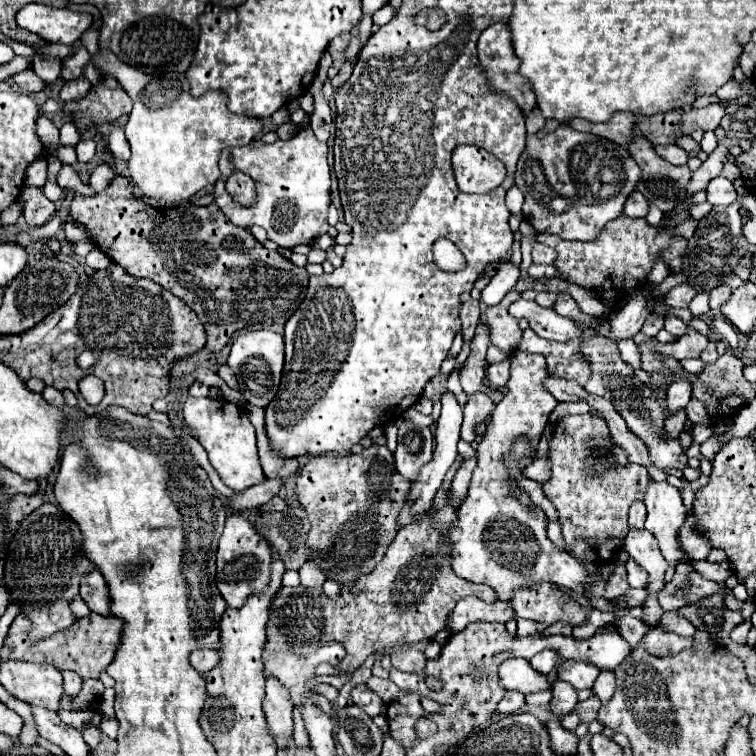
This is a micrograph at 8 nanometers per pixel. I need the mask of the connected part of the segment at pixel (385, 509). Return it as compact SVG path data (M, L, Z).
M371 444L361 454L323 454L309 460L297 476L297 500L303 504L309 520L307 532L307 548L311 552L309 562L317 562L327 580L335 580L339 586L347 586L353 590L359 576L371 572L379 560L385 556L387 546L393 542L397 534L397 520L409 498L407 480L395 472L393 454L387 446Z

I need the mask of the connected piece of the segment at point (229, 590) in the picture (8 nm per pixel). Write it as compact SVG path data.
M231 514L225 522L225 530L217 548L217 588L231 608L241 608L247 596L261 592L269 584L269 564L271 564L271 548L267 540L239 514Z

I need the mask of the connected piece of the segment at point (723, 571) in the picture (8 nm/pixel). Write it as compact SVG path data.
M691 560L691 566L695 572L699 572L703 578L713 580L723 584L733 572L731 572L731 564L729 562L721 562L721 564L711 564L707 560Z

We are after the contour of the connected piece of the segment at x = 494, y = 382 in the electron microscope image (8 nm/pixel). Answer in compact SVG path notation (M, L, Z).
M505 358L497 364L491 364L487 370L487 384L495 388L503 388L509 382L509 372L511 372L511 360Z

